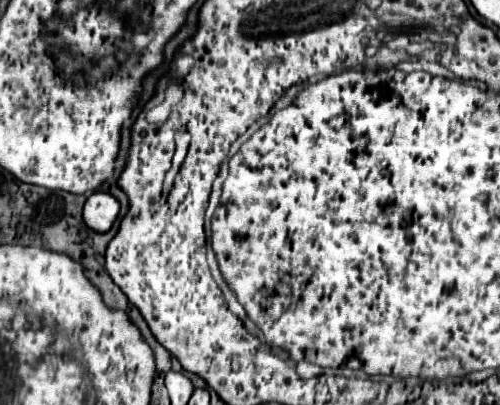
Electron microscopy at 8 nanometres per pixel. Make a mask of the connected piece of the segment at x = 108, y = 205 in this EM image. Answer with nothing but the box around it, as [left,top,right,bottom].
[83,192,119,232]

